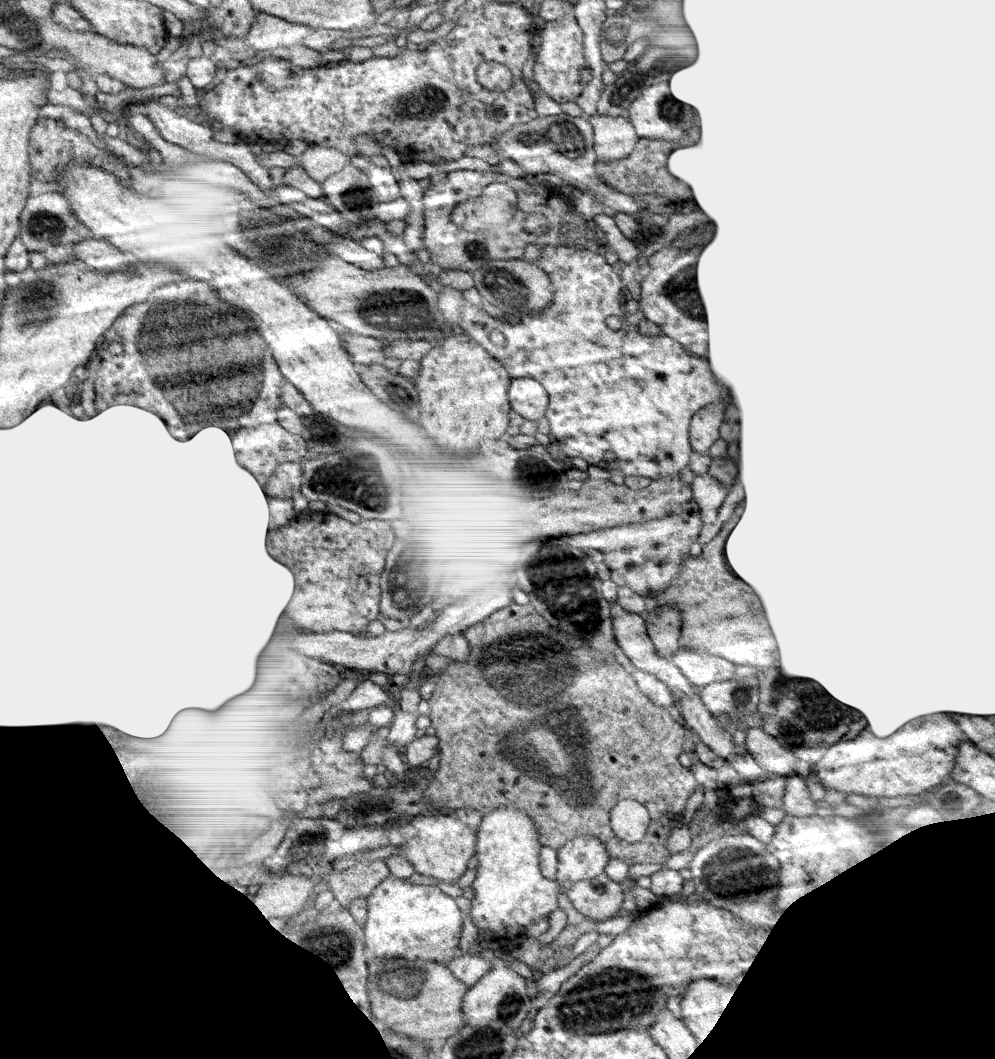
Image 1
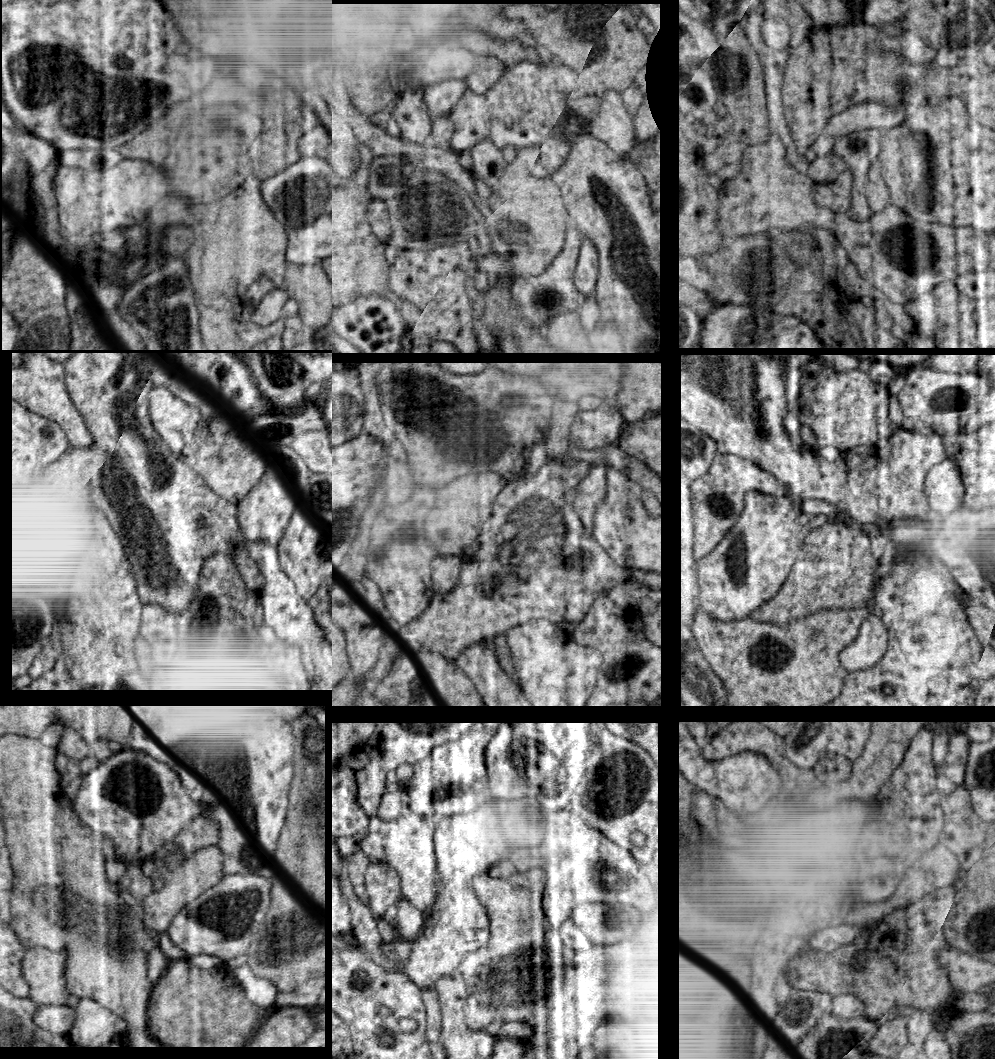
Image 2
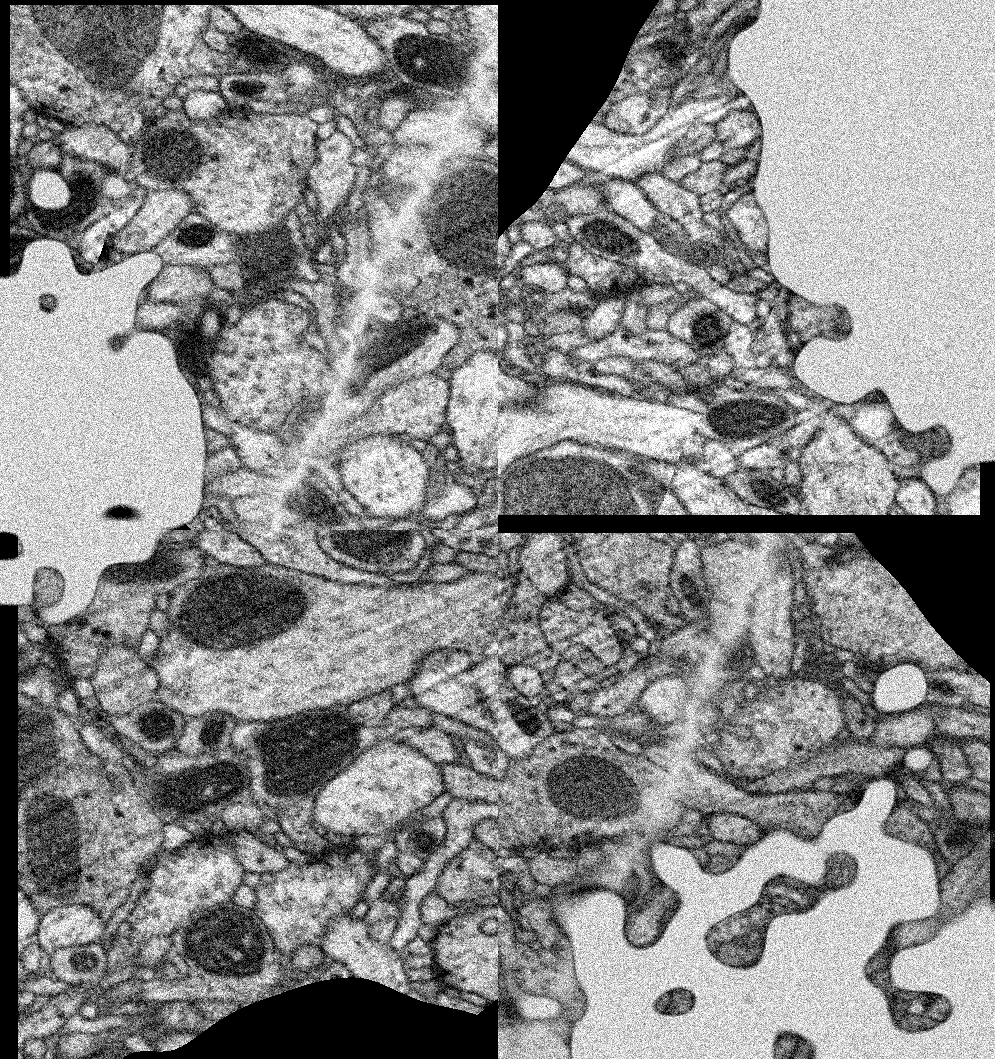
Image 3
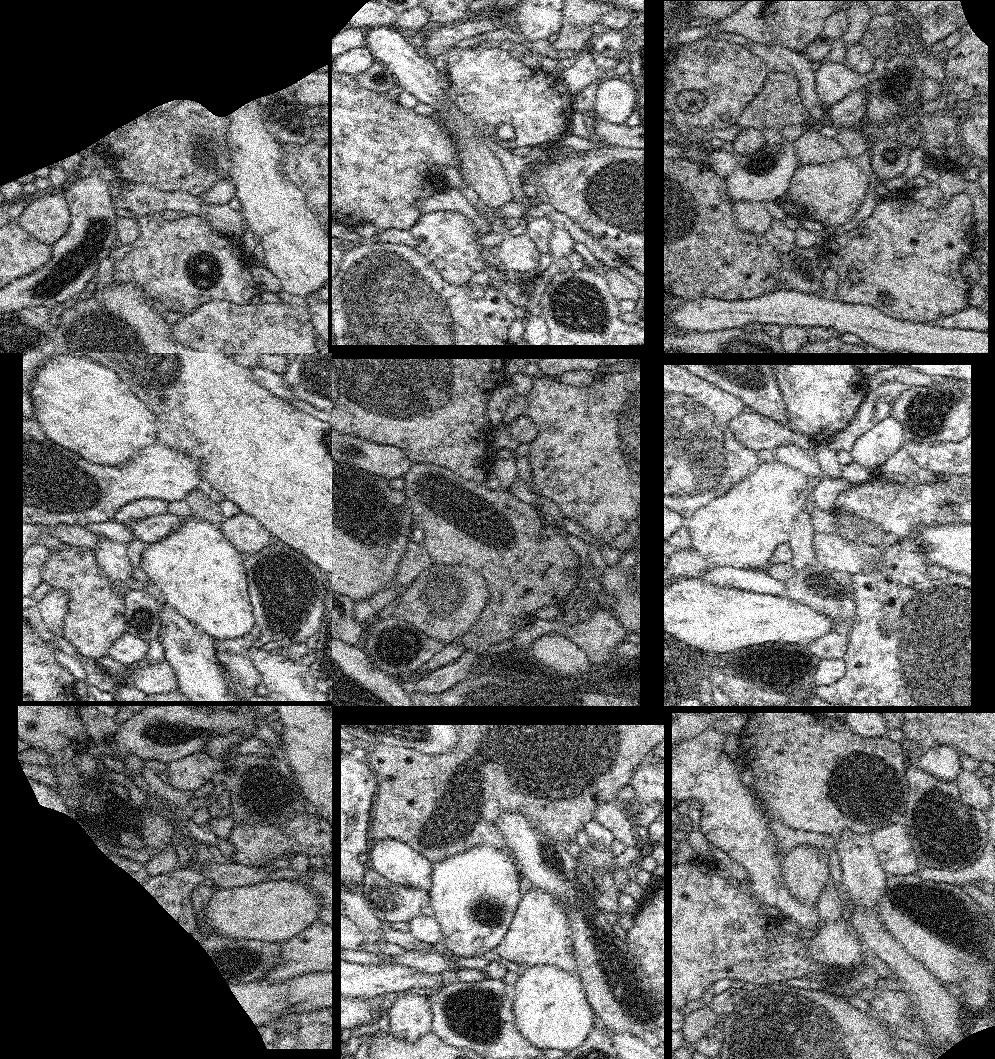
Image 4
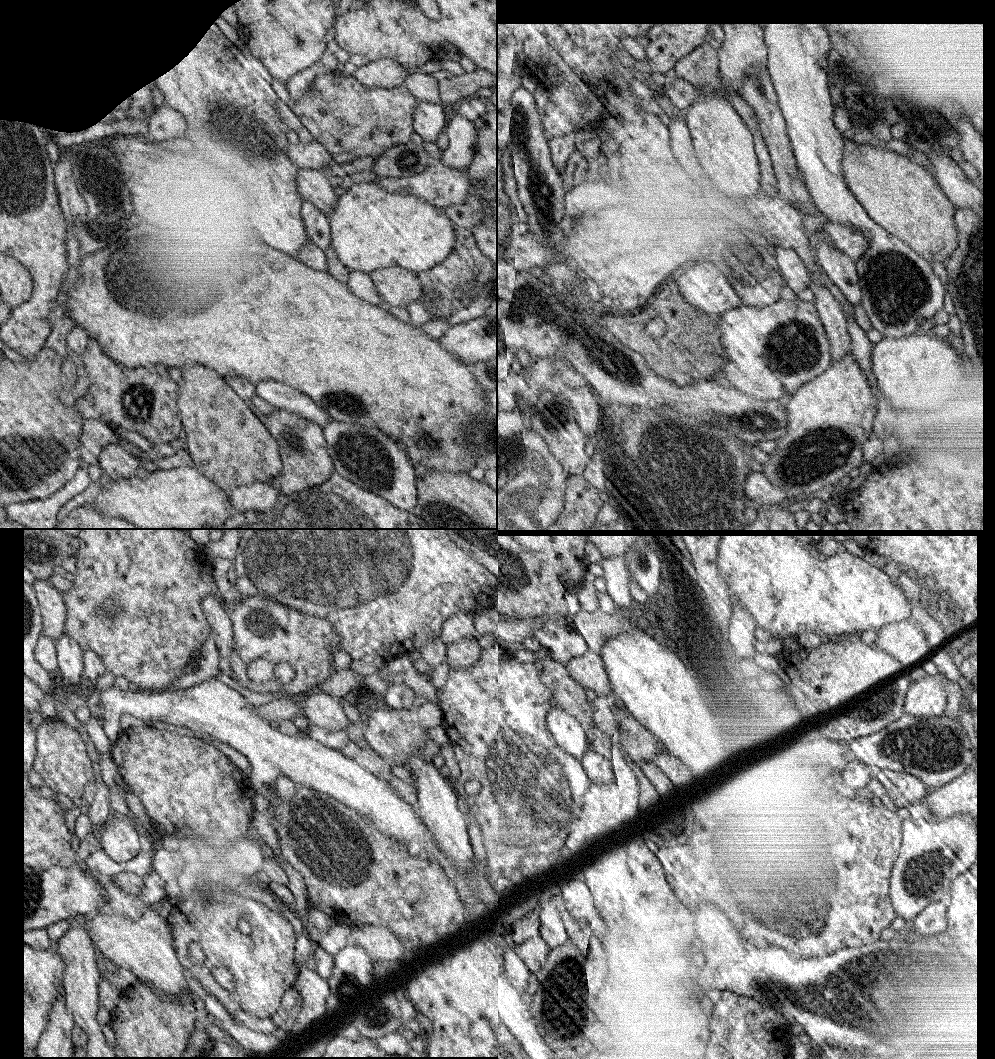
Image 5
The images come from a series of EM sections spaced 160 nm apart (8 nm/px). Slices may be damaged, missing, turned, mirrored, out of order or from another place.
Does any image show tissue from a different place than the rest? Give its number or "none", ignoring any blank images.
2

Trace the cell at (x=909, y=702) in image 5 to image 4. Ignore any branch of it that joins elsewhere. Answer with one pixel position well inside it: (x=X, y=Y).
(x=893, y=845)

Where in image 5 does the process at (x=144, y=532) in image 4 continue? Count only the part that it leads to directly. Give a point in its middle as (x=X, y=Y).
(x=314, y=186)

